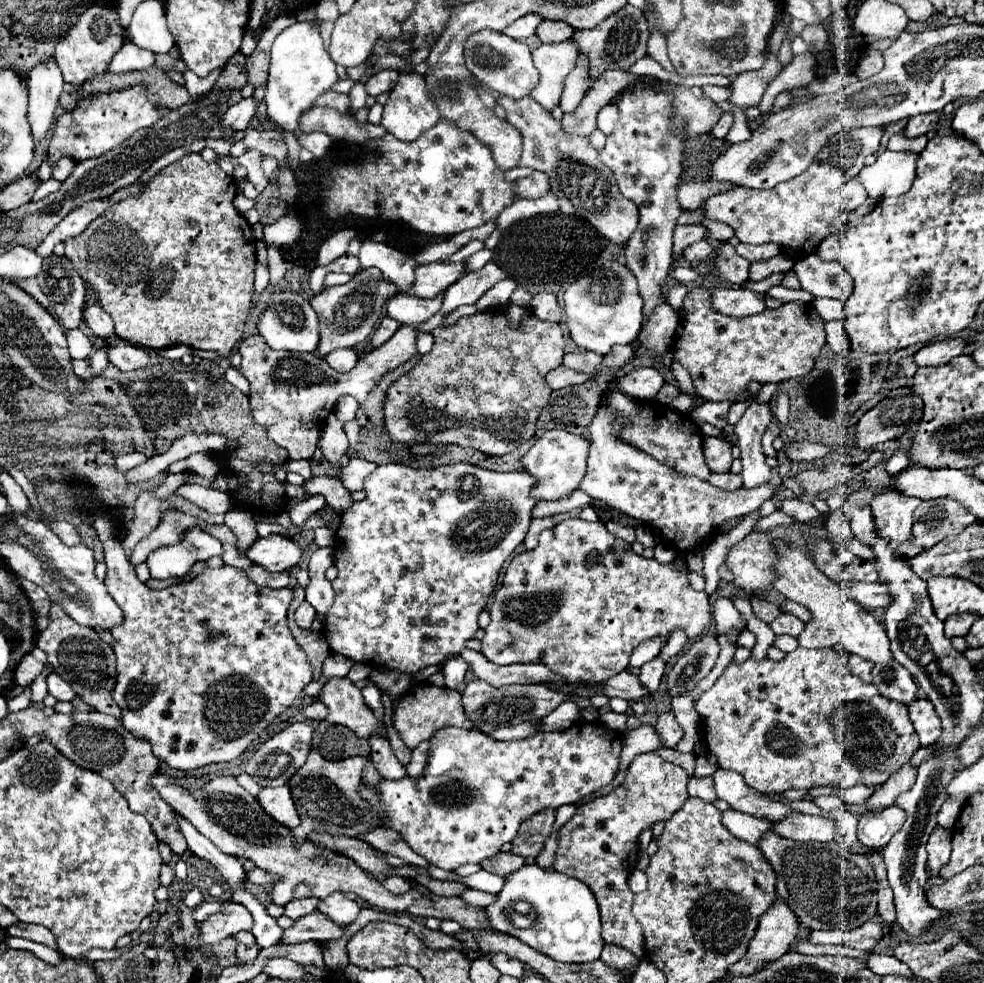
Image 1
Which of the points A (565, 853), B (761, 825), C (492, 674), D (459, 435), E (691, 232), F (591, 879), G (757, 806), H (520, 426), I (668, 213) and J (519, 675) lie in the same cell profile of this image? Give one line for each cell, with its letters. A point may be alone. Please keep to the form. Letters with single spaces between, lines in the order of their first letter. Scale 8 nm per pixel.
A F
B
C J
D H
E
G
I

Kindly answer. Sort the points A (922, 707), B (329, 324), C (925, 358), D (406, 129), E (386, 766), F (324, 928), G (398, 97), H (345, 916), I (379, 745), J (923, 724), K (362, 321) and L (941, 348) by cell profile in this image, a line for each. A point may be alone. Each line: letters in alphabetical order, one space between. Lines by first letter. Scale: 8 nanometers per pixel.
A J
B K
C L
D G
E I
F
H

